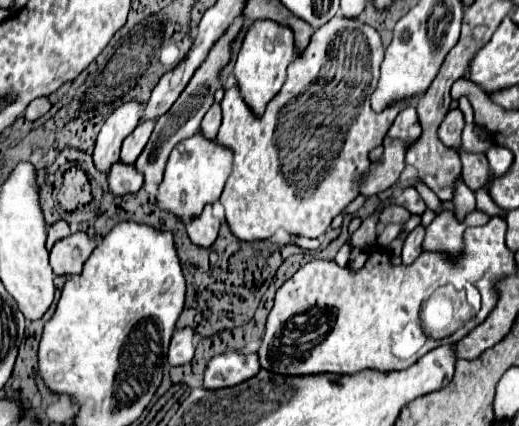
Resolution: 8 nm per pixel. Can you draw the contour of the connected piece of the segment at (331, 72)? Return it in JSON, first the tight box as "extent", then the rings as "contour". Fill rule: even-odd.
{"extent":[216,18,416,242],"contour":[[[332,18],[328,24],[324,24],[314,32],[308,48],[300,56],[296,56],[296,60],[290,64],[288,78],[282,90],[274,100],[268,102],[262,118],[256,118],[250,112],[250,108],[240,98],[238,88],[226,90],[226,96],[222,100],[222,126],[218,130],[216,142],[222,144],[224,148],[230,148],[234,160],[232,160],[232,174],[220,196],[220,202],[226,210],[226,222],[232,234],[238,236],[238,240],[246,240],[246,242],[270,240],[280,228],[284,228],[292,236],[320,238],[328,230],[332,218],[340,214],[358,196],[356,180],[370,166],[368,152],[382,144],[396,114],[402,108],[406,108],[410,102],[416,104],[416,100],[406,100],[402,104],[398,102],[380,114],[376,114],[370,108],[370,98],[366,96],[368,90],[370,96],[376,90],[376,86],[372,88],[372,84],[374,84],[374,74],[378,80],[378,68],[382,56],[384,56],[384,48],[380,42],[380,34],[374,28],[362,24],[360,20],[350,22],[344,18]]]}

